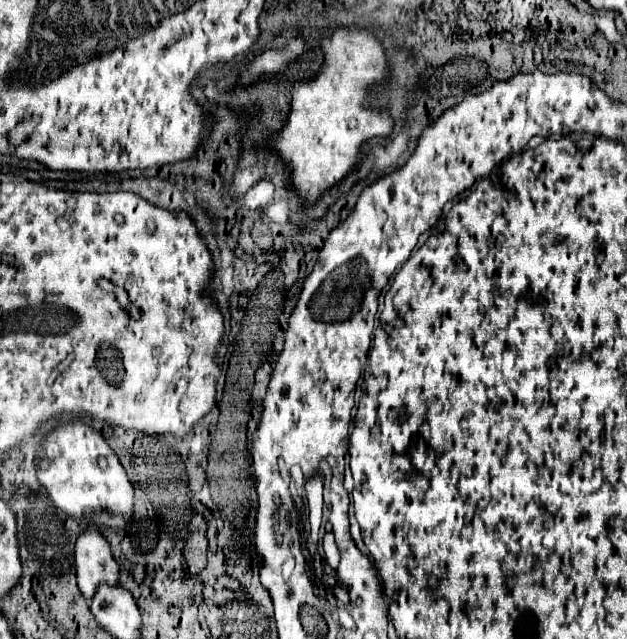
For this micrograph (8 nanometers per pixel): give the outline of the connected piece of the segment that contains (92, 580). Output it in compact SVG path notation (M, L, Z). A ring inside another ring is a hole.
M85 529L75 545L77 585L85 599L95 597L99 585L119 583L119 565L115 563L109 543L97 529Z

